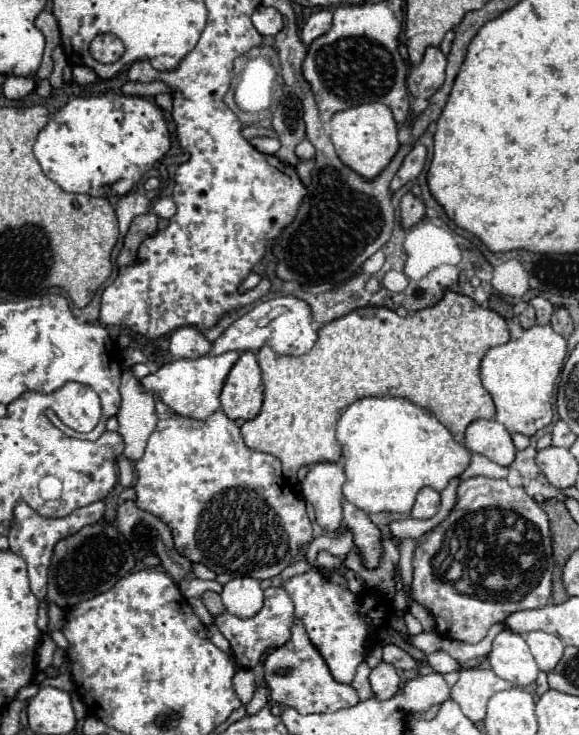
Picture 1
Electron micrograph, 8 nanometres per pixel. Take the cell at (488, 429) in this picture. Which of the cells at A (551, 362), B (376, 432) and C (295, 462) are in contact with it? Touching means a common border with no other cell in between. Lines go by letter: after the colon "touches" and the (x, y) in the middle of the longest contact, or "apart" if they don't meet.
A: touches (503, 425)
B: touches (466, 448)
C: touches (473, 421)

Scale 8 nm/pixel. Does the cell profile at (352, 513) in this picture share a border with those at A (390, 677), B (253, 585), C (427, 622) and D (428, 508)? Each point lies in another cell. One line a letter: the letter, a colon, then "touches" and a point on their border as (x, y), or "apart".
A: apart
B: apart
C: apart
D: apart

